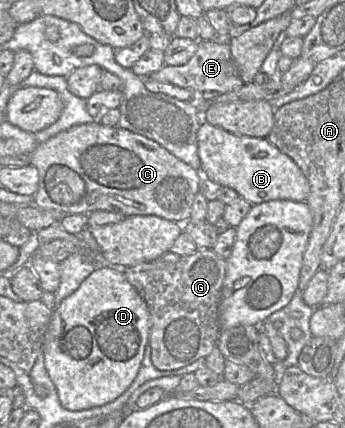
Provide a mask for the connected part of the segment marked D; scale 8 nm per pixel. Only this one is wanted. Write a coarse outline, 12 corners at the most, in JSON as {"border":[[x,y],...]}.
{"border":[[96,268],[52,312],[61,405],[106,405],[137,377],[147,304]]}

